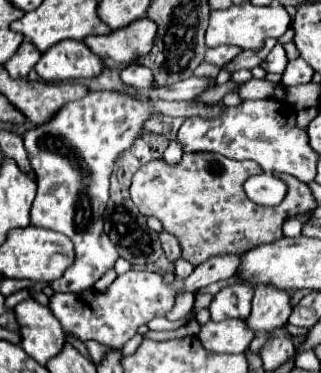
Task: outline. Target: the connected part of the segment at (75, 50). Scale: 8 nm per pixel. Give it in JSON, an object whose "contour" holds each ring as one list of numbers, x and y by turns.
{"contour":[[65,41,45,51,35,65,35,71,43,81,71,81,83,77,95,77,103,69,101,59,93,55,83,41]]}

